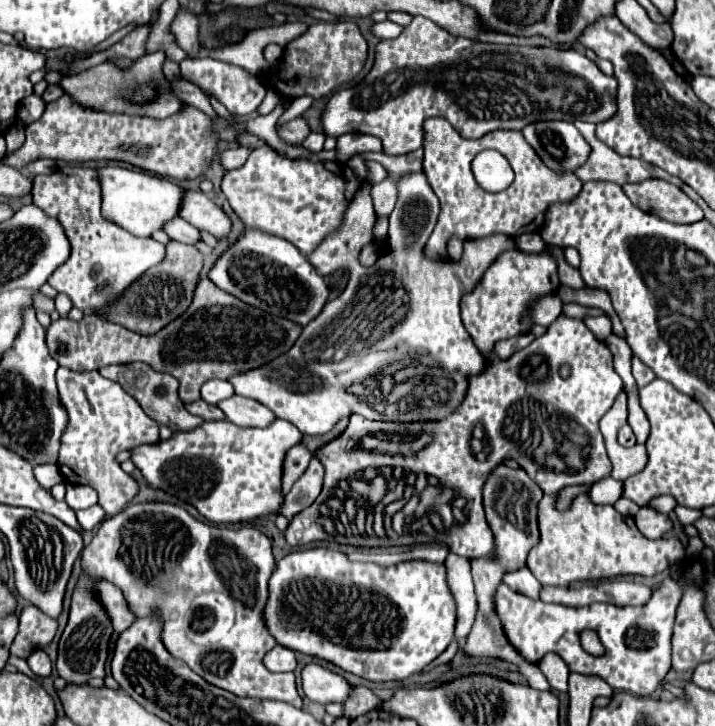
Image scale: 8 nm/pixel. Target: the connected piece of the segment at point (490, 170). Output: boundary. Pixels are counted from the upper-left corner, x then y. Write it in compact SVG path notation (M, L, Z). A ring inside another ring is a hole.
M482 151L472 161L472 173L484 191L500 193L512 183L512 167L498 151Z

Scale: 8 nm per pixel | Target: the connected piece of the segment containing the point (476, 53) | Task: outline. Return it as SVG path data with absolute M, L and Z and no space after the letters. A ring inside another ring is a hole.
M414 17L400 37L376 45L374 67L358 85L340 89L328 99L322 113L322 129L326 137L340 137L344 133L374 135L382 141L384 153L406 155L422 147L422 123L428 117L444 117L466 139L478 139L496 129L522 129L540 119L600 123L616 115L616 85L614 77L604 75L580 51L480 43L452 37L430 19ZM546 93L558 93L558 109L544 103Z

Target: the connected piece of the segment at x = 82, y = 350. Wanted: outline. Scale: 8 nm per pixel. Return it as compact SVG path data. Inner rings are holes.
M200 279L194 299L180 315L158 331L156 335L138 335L116 323L96 319L96 315L84 315L80 321L58 319L46 329L46 345L58 365L72 371L96 371L112 363L134 363L142 361L154 367L154 371L170 373L178 379L180 399L192 403L200 399L200 385L208 379L228 379L234 373L250 371L286 353L300 337L302 327L290 319L268 315L252 305L242 303L234 295L218 289L210 279Z

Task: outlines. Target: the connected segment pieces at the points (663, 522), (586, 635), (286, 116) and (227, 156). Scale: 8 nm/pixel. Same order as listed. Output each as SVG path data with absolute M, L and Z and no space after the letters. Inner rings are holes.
M642 507L642 509L636 513L634 521L636 521L636 527L642 531L642 535L648 537L648 539L660 539L660 537L672 527L668 515L656 513L656 511L650 509L650 507Z
M584 631L580 635L580 641L582 641L584 651L588 651L590 655L594 655L594 657L604 655L604 647L602 647L602 643L600 643L600 639L598 639L598 635L594 631Z
M302 96L295 99L290 107L279 118L276 127L282 125L284 122L289 122L294 118L304 113L313 103L313 99L310 96Z
M244 146L226 150L219 155L220 163L225 170L240 168L246 162L250 152L251 149Z

